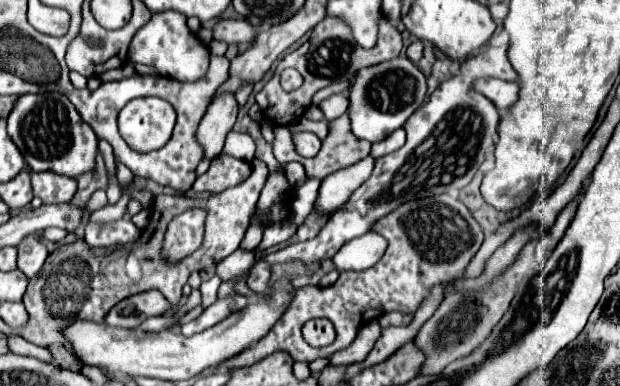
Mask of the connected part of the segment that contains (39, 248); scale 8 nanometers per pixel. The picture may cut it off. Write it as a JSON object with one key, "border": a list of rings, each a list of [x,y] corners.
{"border":[[[34,234],[26,236],[18,244],[18,268],[26,274],[26,278],[34,278],[40,272],[46,258],[48,258],[48,250]]]}

